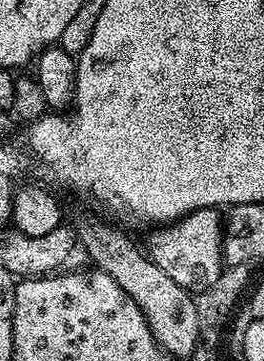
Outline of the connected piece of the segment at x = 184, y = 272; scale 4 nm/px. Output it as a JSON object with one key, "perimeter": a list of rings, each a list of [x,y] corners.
{"perimeter":[[[197,209],[176,221],[159,224],[144,244],[145,252],[174,282],[187,291],[201,291],[212,285],[224,270],[222,235],[224,217],[218,209]]]}

